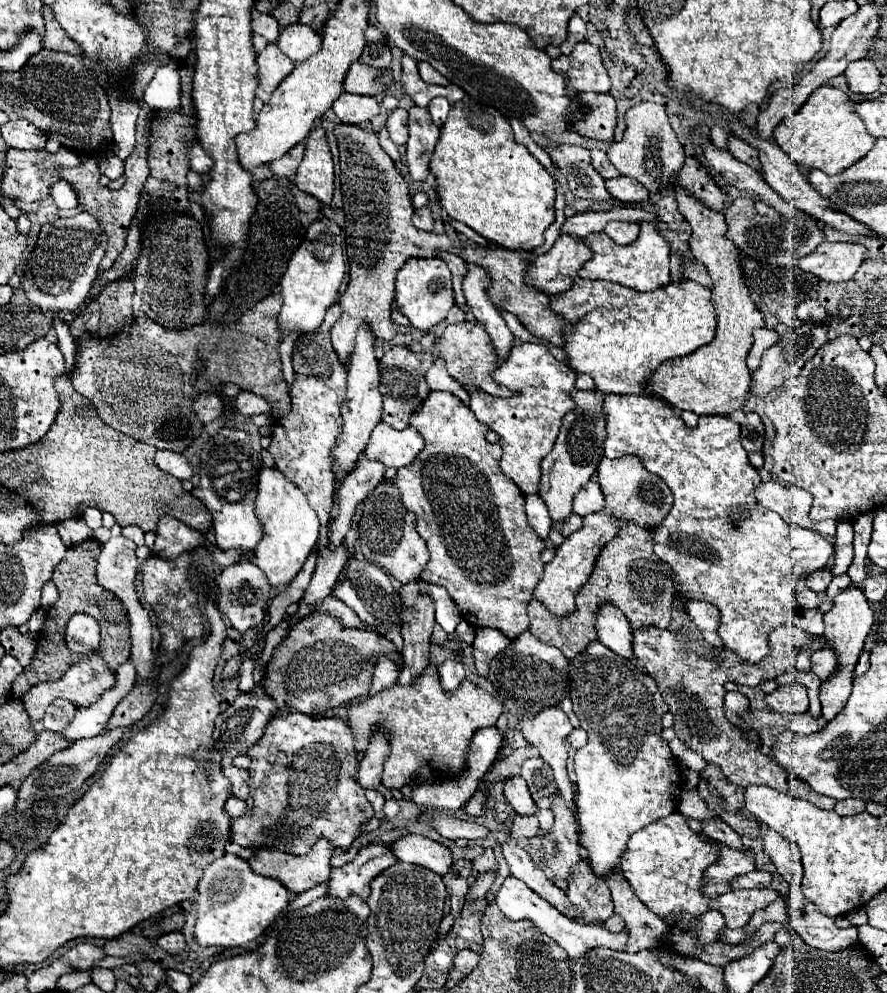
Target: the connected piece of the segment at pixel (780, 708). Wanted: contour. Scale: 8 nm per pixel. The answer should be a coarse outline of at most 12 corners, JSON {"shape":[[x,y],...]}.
{"shape":[[792,681],[764,701],[776,713],[808,709],[808,691]]}

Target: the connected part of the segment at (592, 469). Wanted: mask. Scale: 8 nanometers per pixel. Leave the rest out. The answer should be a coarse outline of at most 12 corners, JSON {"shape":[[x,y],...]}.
{"shape":[[570,391],[542,459],[538,495],[554,525],[604,457],[604,393]]}

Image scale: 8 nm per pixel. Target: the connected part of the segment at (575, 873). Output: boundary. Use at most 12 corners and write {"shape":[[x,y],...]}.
{"shape":[[586,853],[570,869],[566,895],[582,923],[614,915],[608,885],[590,871]]}

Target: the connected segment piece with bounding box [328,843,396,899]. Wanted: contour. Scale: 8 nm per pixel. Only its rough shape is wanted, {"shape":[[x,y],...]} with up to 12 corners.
{"shape":[[370,843],[332,871],[328,895],[368,899],[372,879],[396,863]]}

